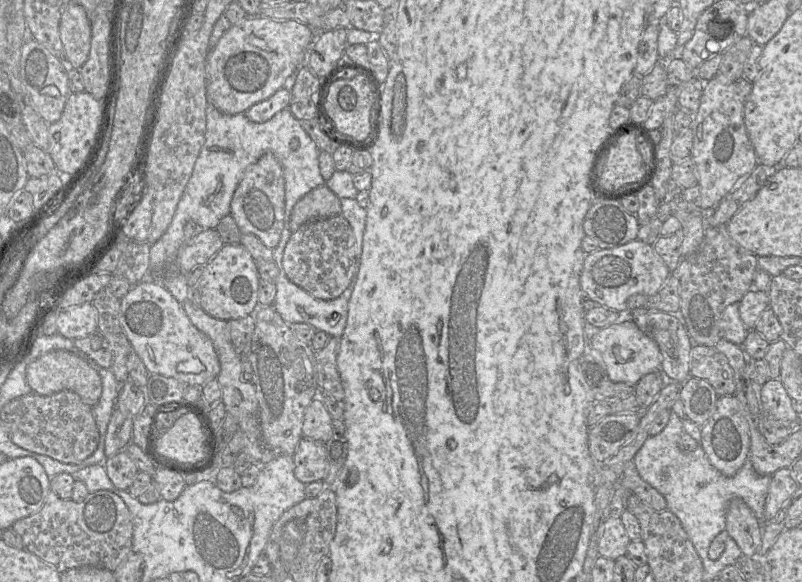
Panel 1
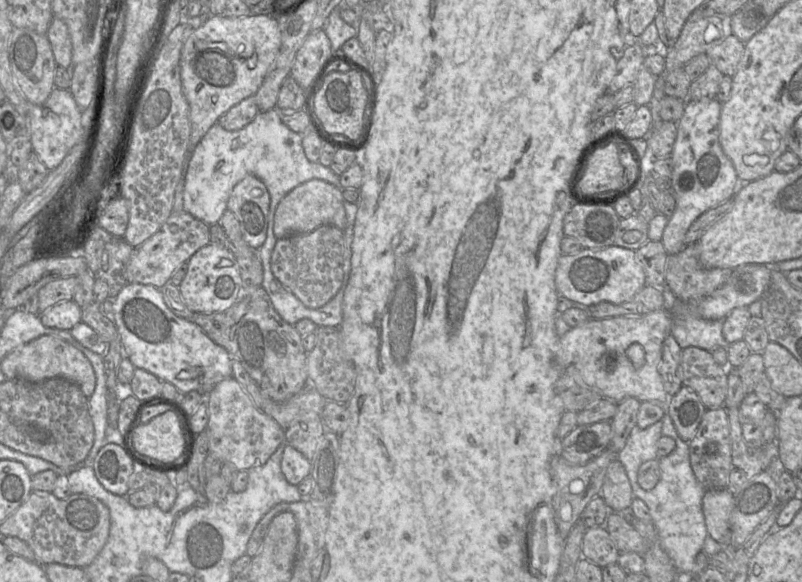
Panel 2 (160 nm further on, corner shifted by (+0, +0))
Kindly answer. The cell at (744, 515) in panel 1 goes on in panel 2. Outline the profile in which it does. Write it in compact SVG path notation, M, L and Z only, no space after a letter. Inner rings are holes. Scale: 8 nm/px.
M727 488L706 490L702 498L702 511L708 535L720 544L730 544L730 516L734 497Z

